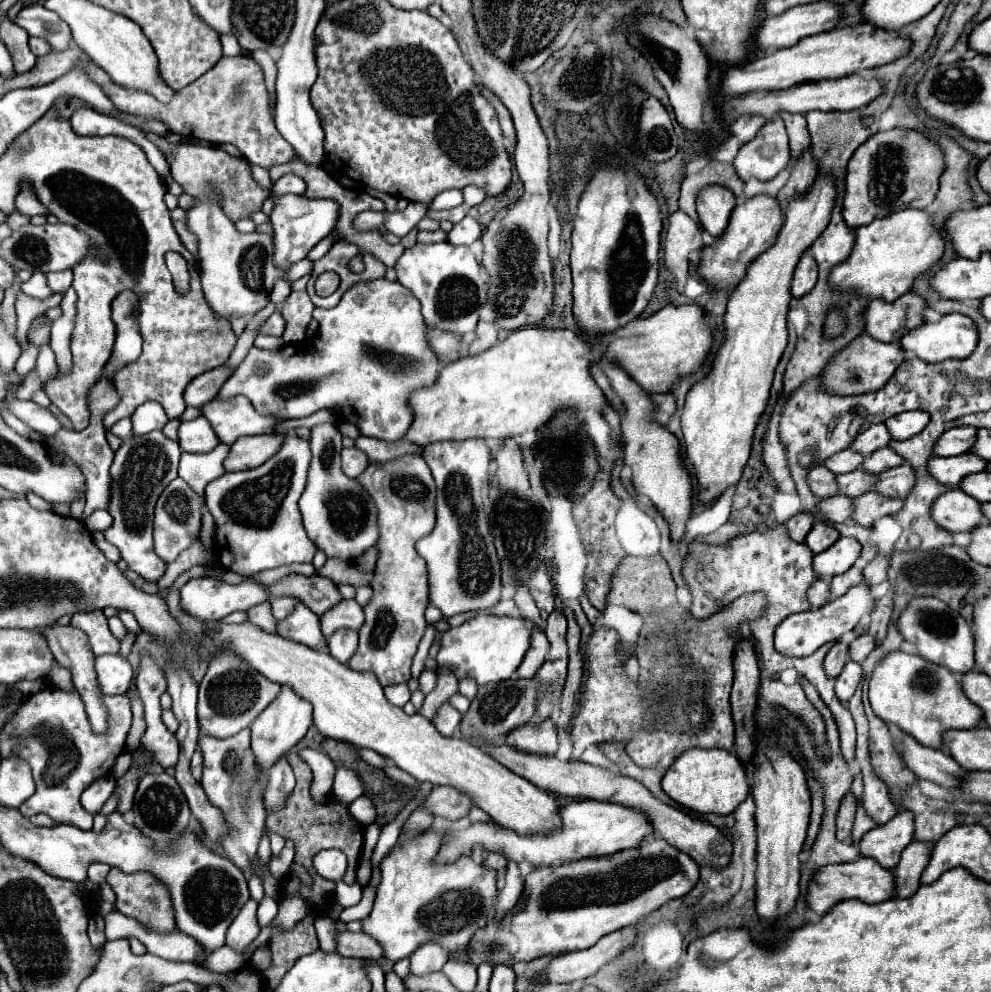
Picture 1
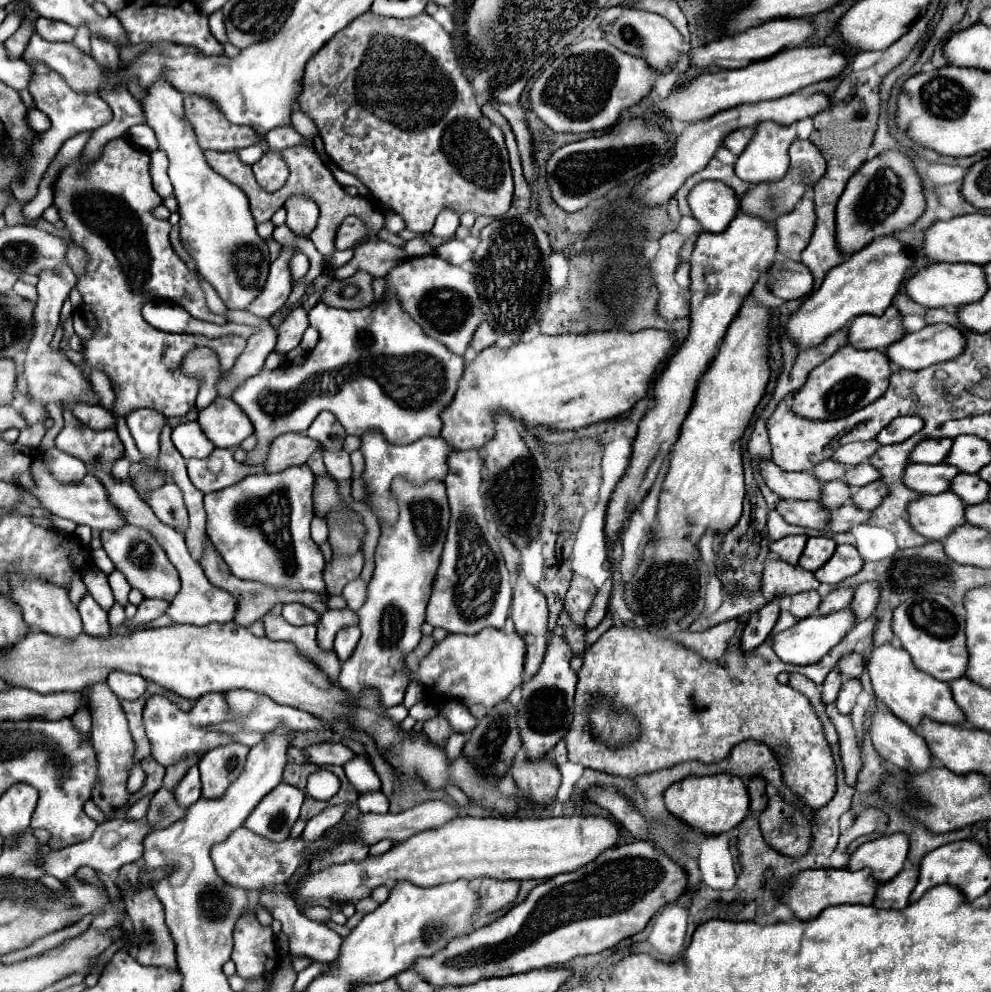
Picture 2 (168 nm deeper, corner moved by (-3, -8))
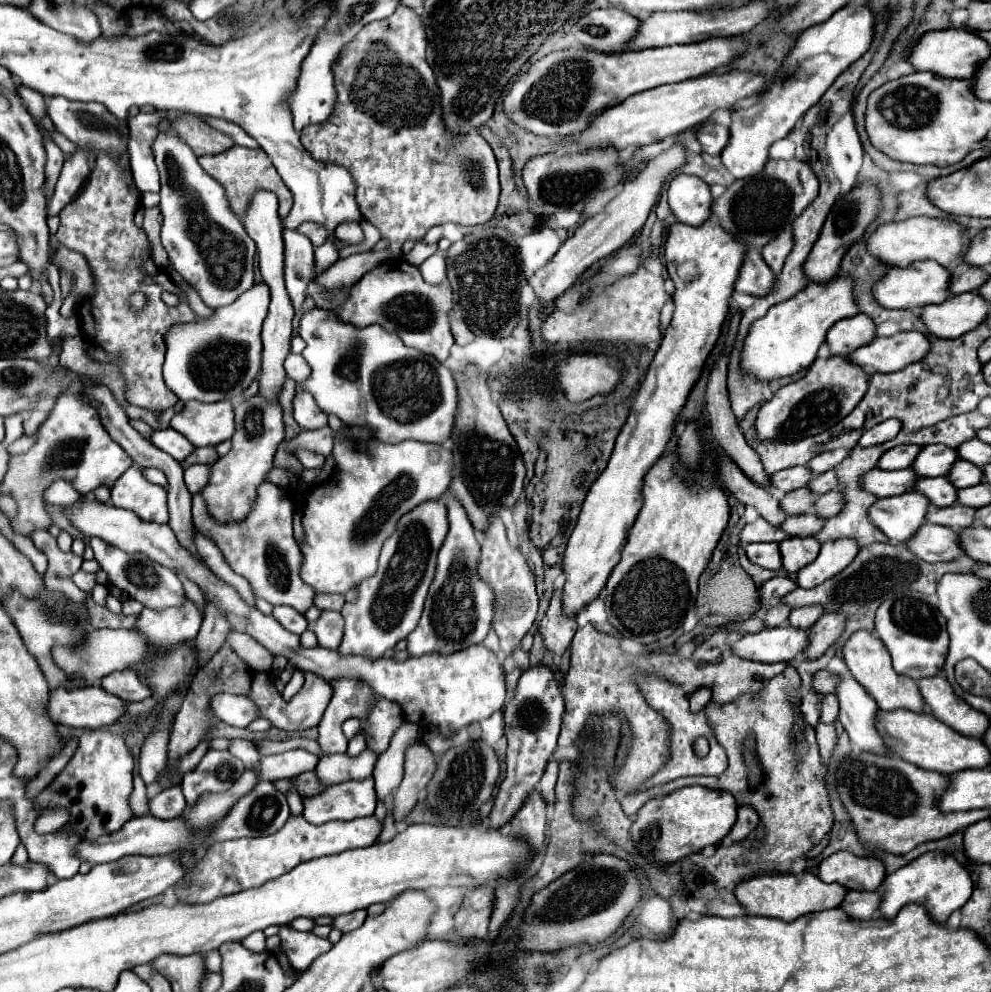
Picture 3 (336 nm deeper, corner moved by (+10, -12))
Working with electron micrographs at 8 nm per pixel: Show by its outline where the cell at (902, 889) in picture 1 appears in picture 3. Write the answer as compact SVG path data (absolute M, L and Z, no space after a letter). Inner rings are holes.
M847 891L839 909L849 913L853 919L871 919L877 913L881 903L881 893L867 893L867 891Z

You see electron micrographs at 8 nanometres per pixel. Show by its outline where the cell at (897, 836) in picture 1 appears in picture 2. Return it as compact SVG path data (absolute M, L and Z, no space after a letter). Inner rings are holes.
M904 833L882 835L874 841L860 845L848 863L848 869L860 871L864 867L872 869L872 875L878 883L886 883L900 873L908 855L908 839Z

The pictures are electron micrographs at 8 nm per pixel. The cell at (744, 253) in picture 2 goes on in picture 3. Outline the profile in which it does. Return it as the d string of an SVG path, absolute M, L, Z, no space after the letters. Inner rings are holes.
M705 221L699 227L693 225L683 225L683 223L673 223L667 233L665 241L665 267L669 271L669 277L675 281L675 313L673 319L665 331L665 337L653 357L653 363L641 383L641 389L633 401L631 413L627 423L623 425L613 455L609 459L607 469L599 475L599 479L593 483L589 489L581 515L577 519L577 525L569 537L565 555L563 555L563 573L565 573L565 587L563 587L563 613L571 613L575 617L583 607L587 607L605 587L607 577L611 575L611 569L619 563L621 549L627 539L627 531L631 529L639 509L641 509L641 487L643 487L643 477L651 469L651 465L663 455L671 433L673 425L679 417L679 411L683 409L689 391L693 389L695 381L699 379L701 367L711 353L719 333L721 325L729 313L729 297L733 293L733 285L739 275L739 267L745 257L745 247L741 241L737 241L731 233L727 233L721 225L713 225Z

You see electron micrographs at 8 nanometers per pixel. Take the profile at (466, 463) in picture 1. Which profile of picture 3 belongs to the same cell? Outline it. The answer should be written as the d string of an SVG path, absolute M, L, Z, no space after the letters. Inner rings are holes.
M449 497L449 533L439 551L437 573L431 583L423 615L415 631L407 637L407 653L409 657L421 657L427 653L449 655L471 645L481 643L487 637L493 619L493 593L485 581L479 581L477 561L481 545L477 541L477 533L467 519L463 505Z

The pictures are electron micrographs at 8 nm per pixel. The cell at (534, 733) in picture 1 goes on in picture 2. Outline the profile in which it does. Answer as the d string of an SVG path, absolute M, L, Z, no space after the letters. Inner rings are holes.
M544 757L544 761L514 761L510 769L520 793L534 803L550 803L556 797L560 787L560 769L558 765Z

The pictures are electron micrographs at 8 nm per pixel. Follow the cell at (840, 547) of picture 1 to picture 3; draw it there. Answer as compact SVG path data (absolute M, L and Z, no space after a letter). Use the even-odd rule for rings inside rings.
M843 537L843 539L831 541L831 543L823 543L817 559L811 561L809 565L805 565L797 573L799 587L811 589L811 587L823 583L825 579L837 575L855 559L857 553L859 553L859 545L855 539Z

